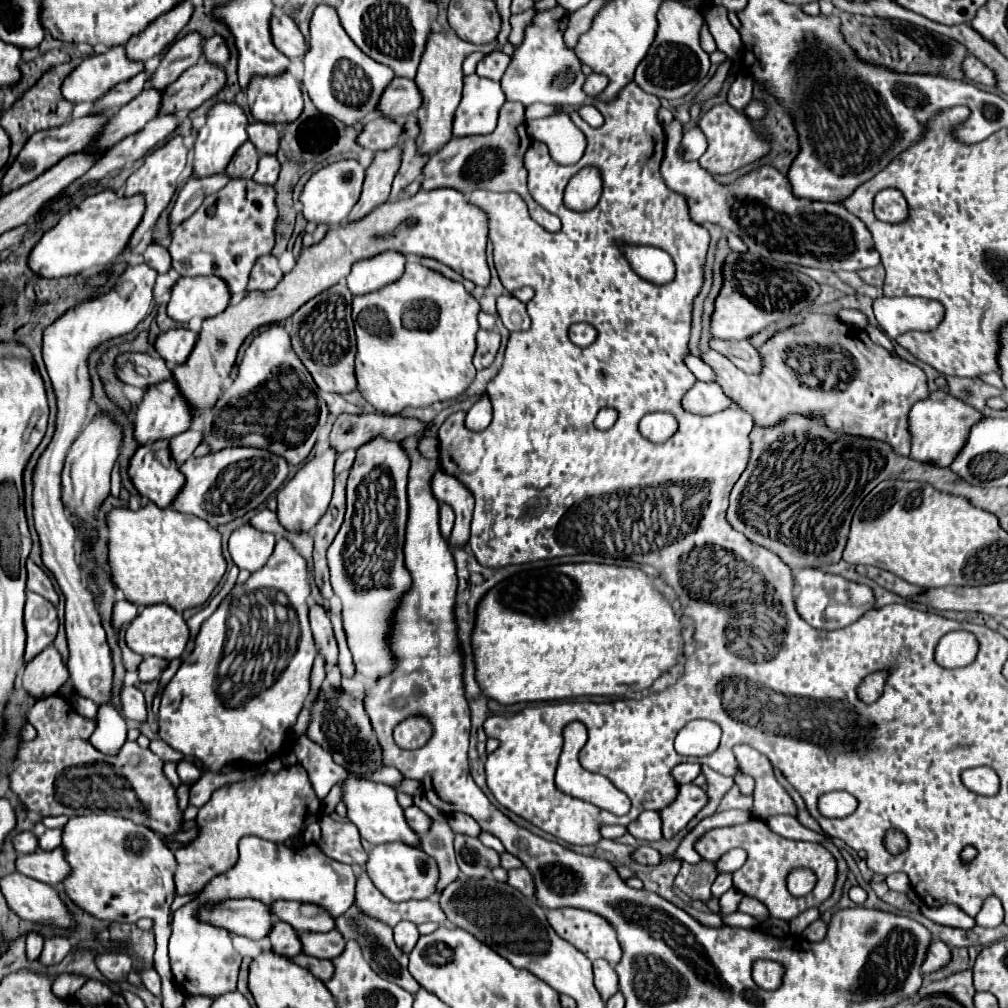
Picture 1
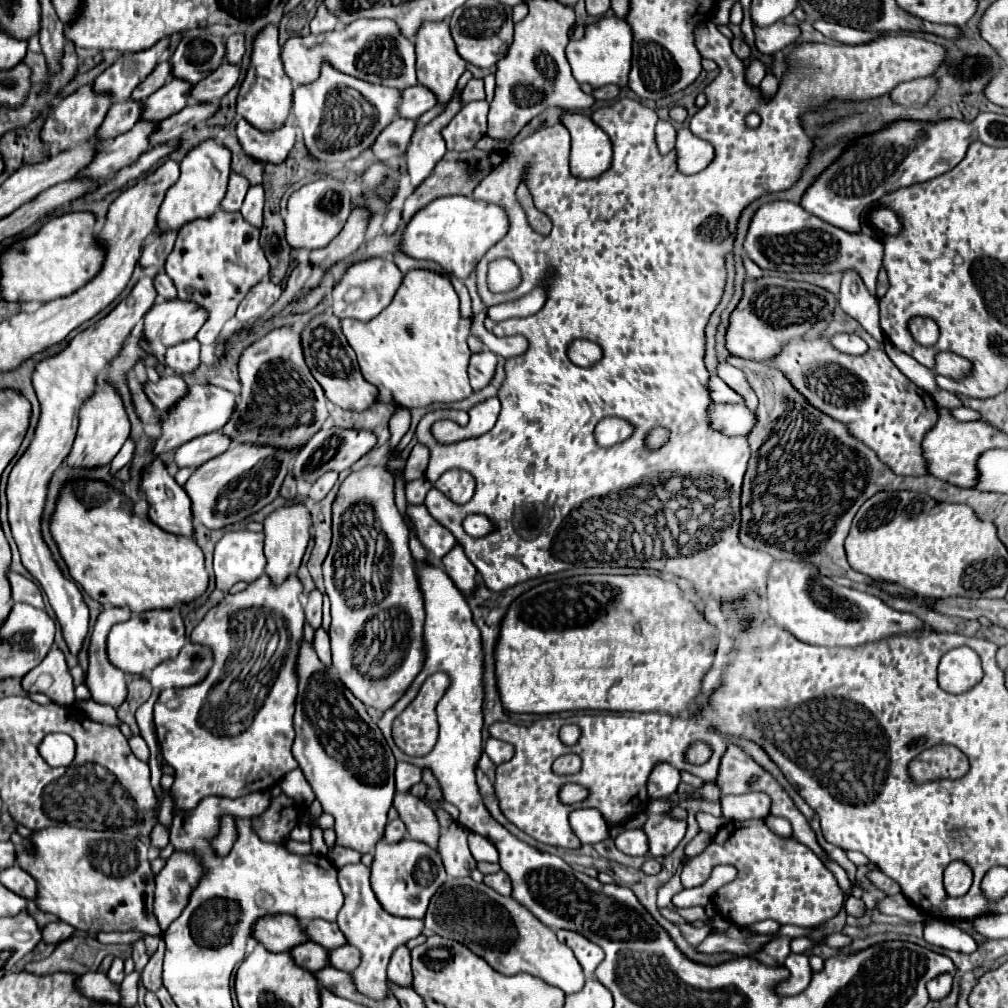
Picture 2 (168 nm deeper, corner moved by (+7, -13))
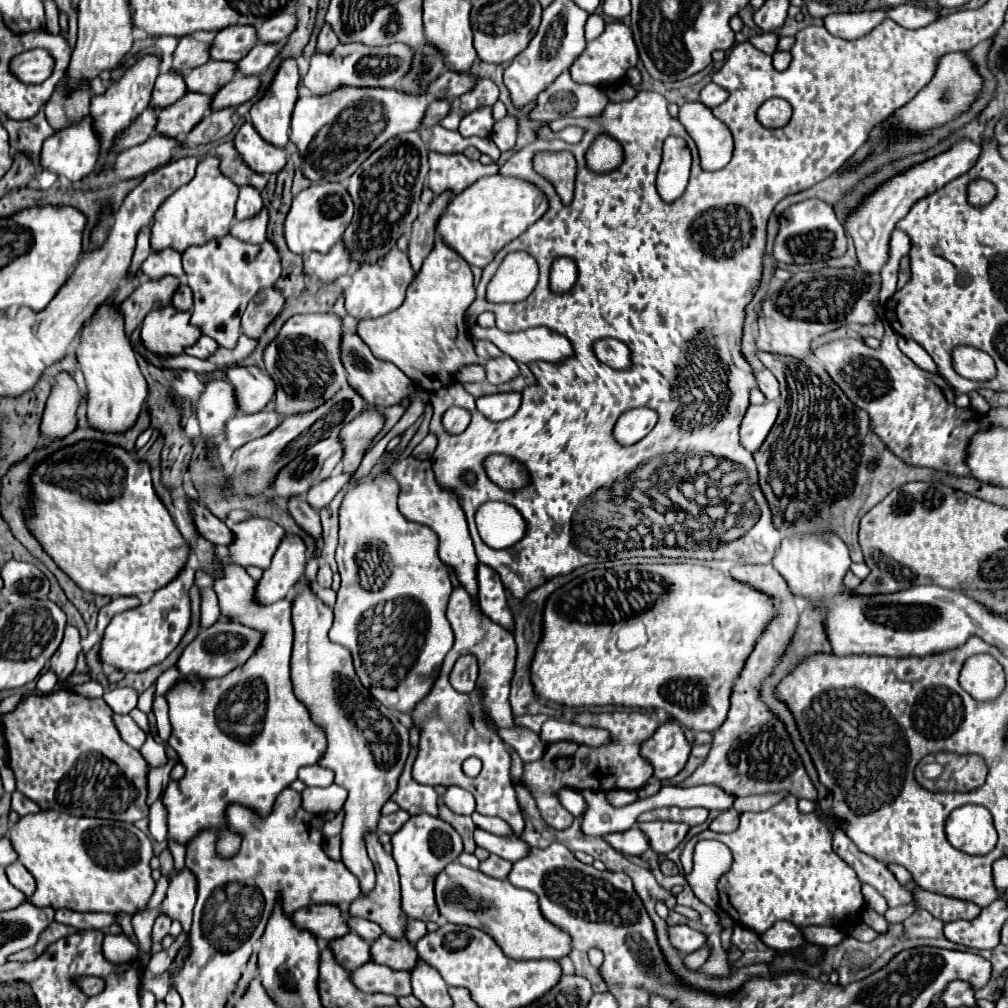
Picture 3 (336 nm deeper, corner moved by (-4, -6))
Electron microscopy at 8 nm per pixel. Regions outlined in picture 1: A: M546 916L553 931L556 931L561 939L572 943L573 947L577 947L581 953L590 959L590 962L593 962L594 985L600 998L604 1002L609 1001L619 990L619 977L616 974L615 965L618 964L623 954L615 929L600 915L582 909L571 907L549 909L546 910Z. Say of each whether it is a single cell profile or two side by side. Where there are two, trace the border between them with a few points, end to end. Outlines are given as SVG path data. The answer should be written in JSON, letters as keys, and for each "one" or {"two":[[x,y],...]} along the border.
{"A":{"two":[[593,962],[598,957],[603,957],[614,966]]}}

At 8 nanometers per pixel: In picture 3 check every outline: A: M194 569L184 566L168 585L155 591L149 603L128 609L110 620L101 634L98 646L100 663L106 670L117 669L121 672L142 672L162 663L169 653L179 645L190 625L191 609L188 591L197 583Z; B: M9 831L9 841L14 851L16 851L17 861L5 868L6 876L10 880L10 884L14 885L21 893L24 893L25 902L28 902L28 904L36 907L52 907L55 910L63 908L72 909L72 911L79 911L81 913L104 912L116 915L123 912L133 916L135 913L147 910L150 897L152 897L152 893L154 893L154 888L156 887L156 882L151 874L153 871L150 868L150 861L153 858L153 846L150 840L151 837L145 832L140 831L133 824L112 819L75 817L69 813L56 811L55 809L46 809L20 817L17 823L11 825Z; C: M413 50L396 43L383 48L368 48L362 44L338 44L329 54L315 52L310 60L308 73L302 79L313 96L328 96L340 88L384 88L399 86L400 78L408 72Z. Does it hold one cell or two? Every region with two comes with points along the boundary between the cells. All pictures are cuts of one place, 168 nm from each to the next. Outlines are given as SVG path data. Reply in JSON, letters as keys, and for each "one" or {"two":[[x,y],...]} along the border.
{"A":"one","B":{"two":[[17,861],[35,880],[35,888],[30,895],[25,897]]},"C":"one"}

